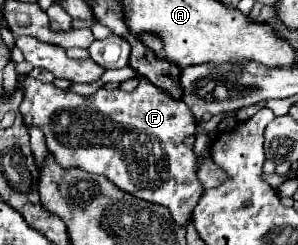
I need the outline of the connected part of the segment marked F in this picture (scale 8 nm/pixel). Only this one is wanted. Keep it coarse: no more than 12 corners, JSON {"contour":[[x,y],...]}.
{"contour":[[18,78],[62,168],[186,228],[196,118],[146,78],[80,96]]}

